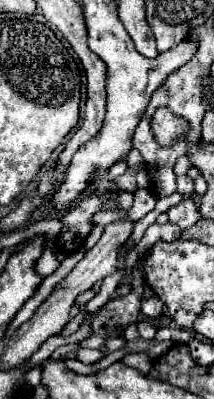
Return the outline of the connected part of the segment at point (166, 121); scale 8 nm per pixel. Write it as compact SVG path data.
M159 108L153 116L153 132L159 144L167 146L179 138L179 134L187 128L189 124L183 118L177 118L171 110Z

